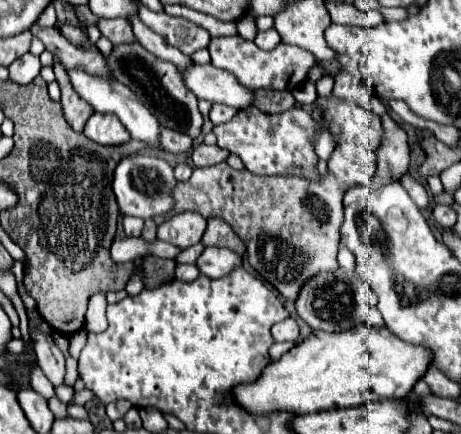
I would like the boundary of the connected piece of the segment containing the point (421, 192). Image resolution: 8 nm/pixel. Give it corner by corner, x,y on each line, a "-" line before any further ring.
405,175
405,177
401,179
401,185
403,185
405,191
409,193
409,197
417,203
419,209
425,209
425,207
427,207
427,203
429,203
429,193
425,191
425,187
423,187
421,183
417,183
415,179
411,179
409,175

